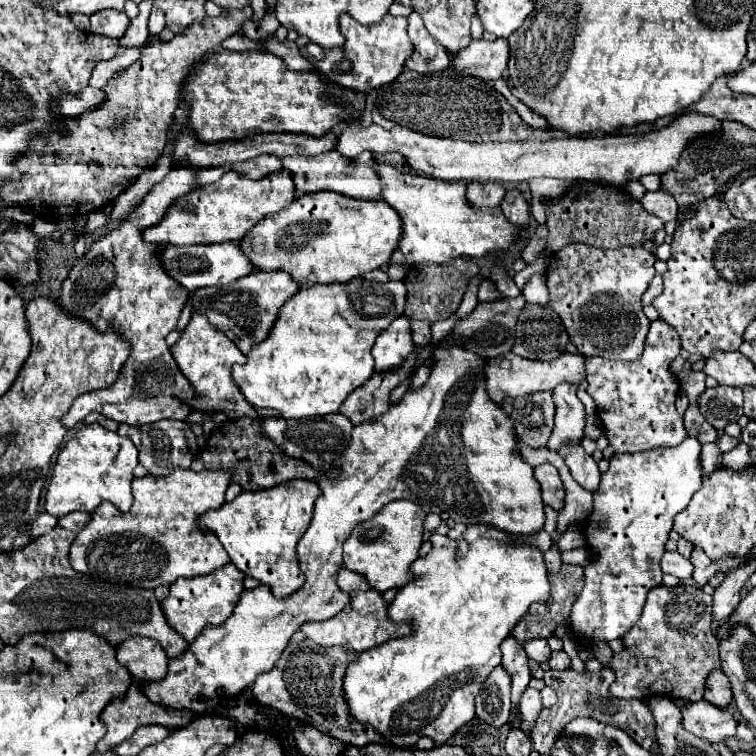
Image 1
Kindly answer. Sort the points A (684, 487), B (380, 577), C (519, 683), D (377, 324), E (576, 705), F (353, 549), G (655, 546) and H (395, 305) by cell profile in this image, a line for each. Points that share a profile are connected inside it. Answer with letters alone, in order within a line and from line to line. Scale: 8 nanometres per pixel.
A G
B F
C
D H
E

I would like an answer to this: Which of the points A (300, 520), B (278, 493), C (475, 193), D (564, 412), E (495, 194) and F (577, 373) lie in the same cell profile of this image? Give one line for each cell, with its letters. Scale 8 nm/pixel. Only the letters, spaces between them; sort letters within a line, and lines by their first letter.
A B
C E
D
F

